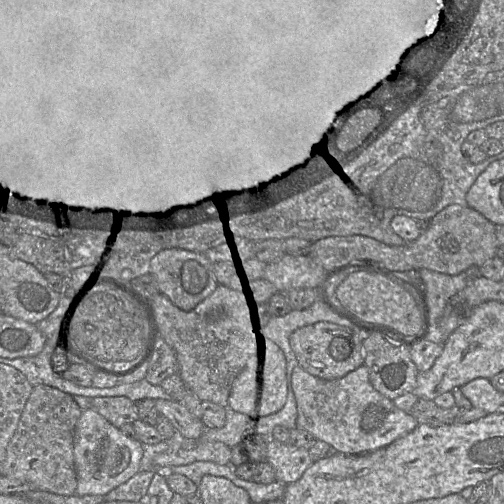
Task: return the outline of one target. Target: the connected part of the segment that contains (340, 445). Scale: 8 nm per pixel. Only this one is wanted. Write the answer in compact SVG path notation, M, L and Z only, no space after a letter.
M299 363L292 373L293 390L297 403L297 428L309 432L315 439L327 442L338 453L360 455L385 447L413 431L418 422L411 413L400 410L393 401L379 393L371 384L365 364L338 379L325 379L308 373Z

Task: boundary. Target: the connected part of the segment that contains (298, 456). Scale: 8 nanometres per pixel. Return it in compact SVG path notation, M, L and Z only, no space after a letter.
M267 436L265 458L270 462L276 481L290 484L300 479L313 463L309 449L299 448Z

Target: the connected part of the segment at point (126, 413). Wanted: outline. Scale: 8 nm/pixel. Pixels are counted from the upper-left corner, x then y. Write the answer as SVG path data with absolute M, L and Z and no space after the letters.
M126 396L94 397L90 409L101 414L117 428L139 419L135 403Z

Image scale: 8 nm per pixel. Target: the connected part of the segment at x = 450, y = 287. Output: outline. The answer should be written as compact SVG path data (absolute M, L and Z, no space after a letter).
M471 266L457 275L448 275L429 269L419 270L422 283L419 283L428 311L428 331L425 339L444 344L446 338L440 328L440 320L448 301L464 289L474 278L480 276L480 267Z

